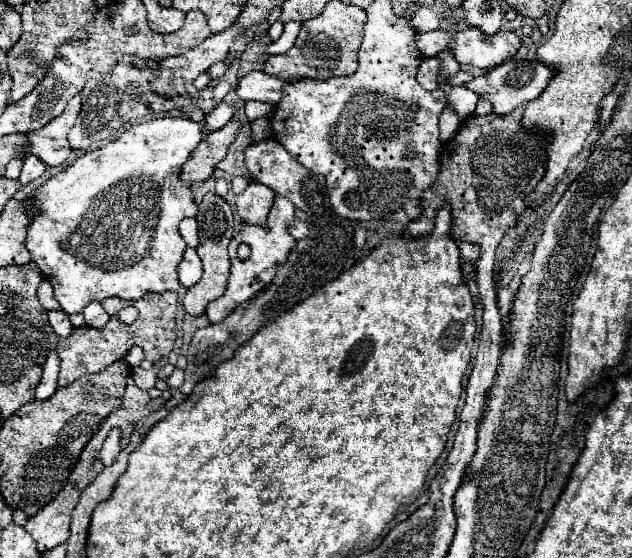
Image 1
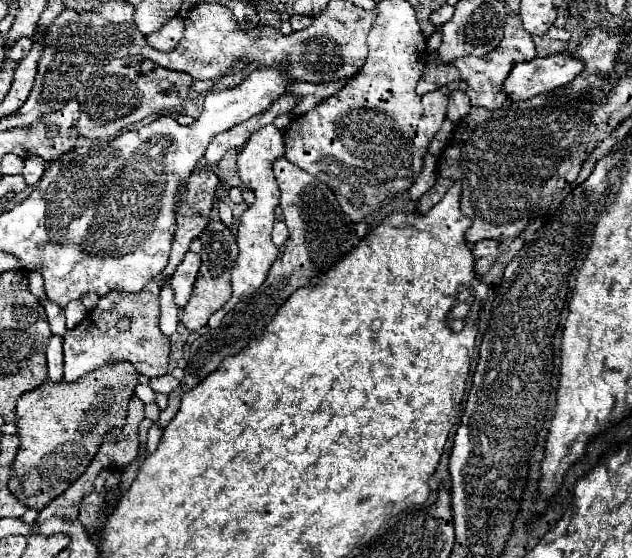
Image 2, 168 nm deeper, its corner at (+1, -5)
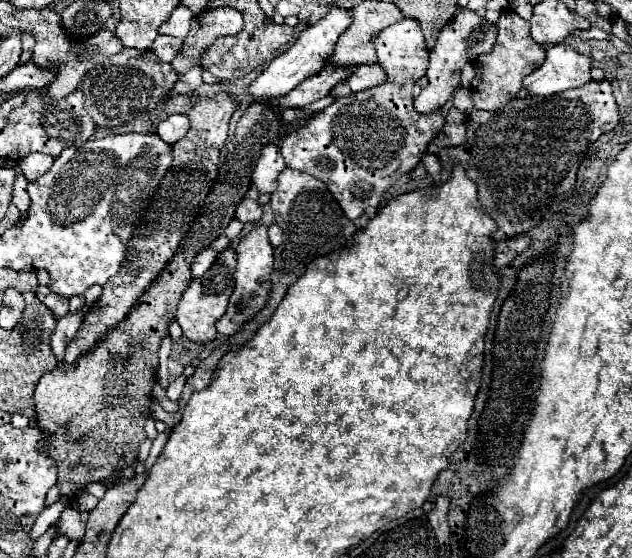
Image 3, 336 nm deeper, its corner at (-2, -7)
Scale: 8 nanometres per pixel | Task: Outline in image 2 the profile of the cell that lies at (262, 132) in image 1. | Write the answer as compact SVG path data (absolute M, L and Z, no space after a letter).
M269 124L269 126L261 128L261 130L257 130L257 134L253 134L253 138L249 138L249 142L243 146L243 150L237 156L239 178L243 180L243 184L249 190L253 190L255 202L239 218L239 228L237 228L239 256L237 256L237 262L235 262L233 272L231 272L231 276L233 276L231 278L233 294L231 294L231 300L209 318L209 326L211 328L217 328L221 324L223 316L227 314L227 310L233 304L249 298L261 286L261 282L265 280L265 274L269 272L269 266L275 262L275 258L279 254L279 248L273 246L273 242L271 242L271 228L273 228L273 222L275 222L273 210L279 206L279 186L277 186L277 180L275 180L275 174L273 174L273 162L277 158L281 158L283 154L285 154L283 134L273 124Z

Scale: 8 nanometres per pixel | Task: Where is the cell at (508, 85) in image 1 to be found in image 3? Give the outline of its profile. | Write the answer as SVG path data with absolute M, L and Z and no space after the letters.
M554 44L546 50L546 60L524 78L524 88L532 96L552 96L590 82L592 60L574 52L568 44Z

